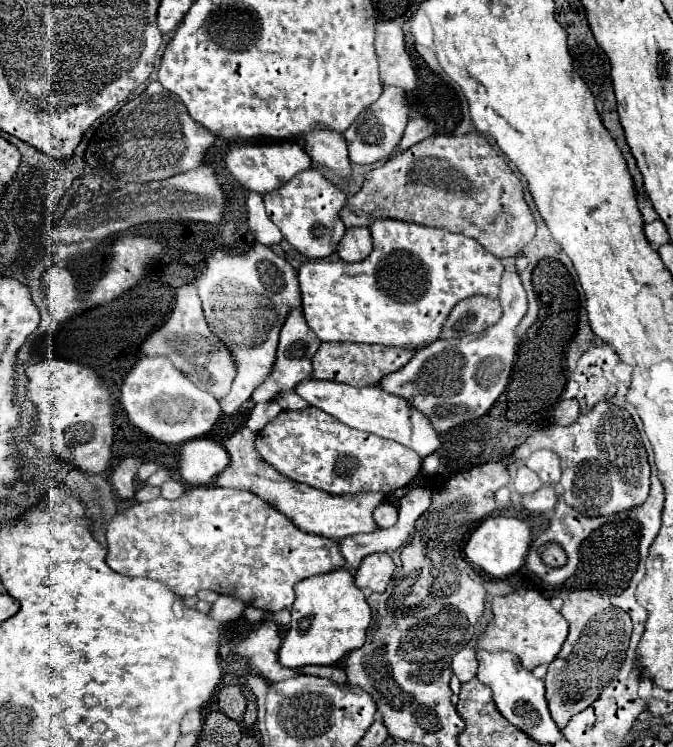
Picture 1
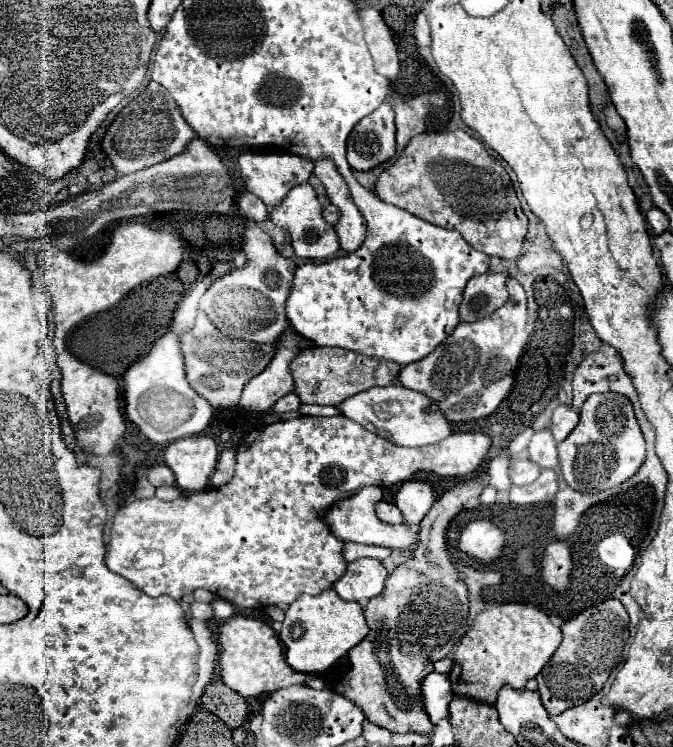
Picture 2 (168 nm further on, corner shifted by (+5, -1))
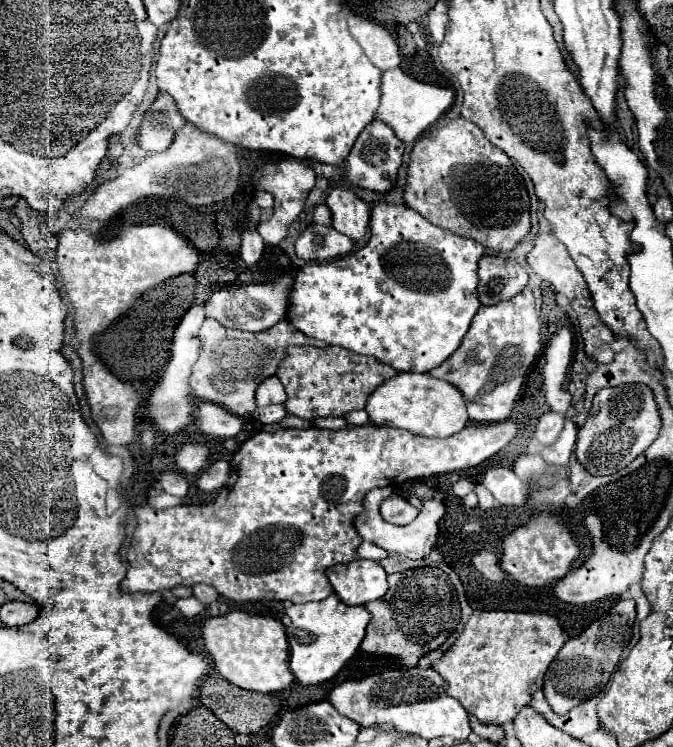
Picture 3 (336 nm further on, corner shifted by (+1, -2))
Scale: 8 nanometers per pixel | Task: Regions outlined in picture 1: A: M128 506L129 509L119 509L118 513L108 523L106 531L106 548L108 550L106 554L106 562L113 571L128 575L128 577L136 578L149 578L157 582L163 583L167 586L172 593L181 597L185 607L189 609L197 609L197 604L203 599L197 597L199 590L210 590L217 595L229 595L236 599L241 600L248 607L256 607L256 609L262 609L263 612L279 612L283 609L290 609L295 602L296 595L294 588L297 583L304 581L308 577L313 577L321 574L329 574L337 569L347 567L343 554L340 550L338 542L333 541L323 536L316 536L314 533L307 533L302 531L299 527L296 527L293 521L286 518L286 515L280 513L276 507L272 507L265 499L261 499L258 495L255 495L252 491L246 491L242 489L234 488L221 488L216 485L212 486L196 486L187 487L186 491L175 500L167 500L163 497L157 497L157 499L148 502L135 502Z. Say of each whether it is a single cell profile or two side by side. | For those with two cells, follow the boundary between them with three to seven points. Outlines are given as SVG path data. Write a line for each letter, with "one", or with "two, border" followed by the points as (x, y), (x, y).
A: one

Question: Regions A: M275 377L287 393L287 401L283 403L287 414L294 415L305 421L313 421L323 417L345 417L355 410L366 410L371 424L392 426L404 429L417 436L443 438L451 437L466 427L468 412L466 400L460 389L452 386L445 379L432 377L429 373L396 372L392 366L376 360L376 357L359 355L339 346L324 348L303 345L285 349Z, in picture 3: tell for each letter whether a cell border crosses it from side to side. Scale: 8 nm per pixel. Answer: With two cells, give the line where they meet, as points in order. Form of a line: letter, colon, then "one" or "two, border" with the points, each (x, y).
A: two, border (397, 372), (394, 376), (387, 378), (369, 396), (364, 406), (365, 409)

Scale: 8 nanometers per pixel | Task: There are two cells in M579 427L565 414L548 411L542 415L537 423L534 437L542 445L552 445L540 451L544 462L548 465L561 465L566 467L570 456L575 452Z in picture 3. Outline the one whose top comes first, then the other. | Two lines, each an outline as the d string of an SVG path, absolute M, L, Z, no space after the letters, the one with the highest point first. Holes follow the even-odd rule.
M548 411L542 415L537 423L534 437L542 443L542 445L553 445L560 435L564 424L565 414L560 412Z
M565 418L564 427L560 435L558 435L555 444L540 451L544 462L548 463L548 465L554 463L554 465L566 467L570 456L575 452L578 429L579 427L570 418Z

